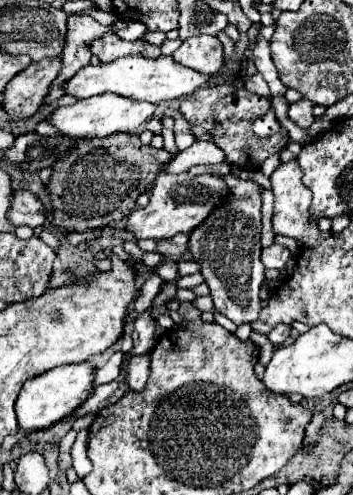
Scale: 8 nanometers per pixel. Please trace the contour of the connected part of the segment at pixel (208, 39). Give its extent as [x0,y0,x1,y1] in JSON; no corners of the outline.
[172,36,224,76]

